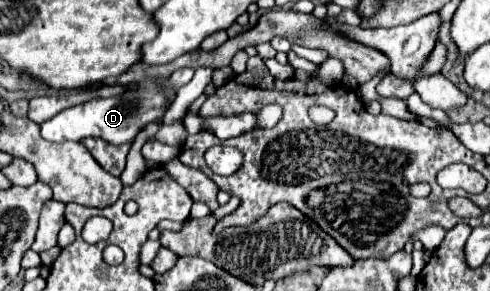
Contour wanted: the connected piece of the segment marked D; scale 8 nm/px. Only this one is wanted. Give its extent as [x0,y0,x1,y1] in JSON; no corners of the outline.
[40,80,166,144]

